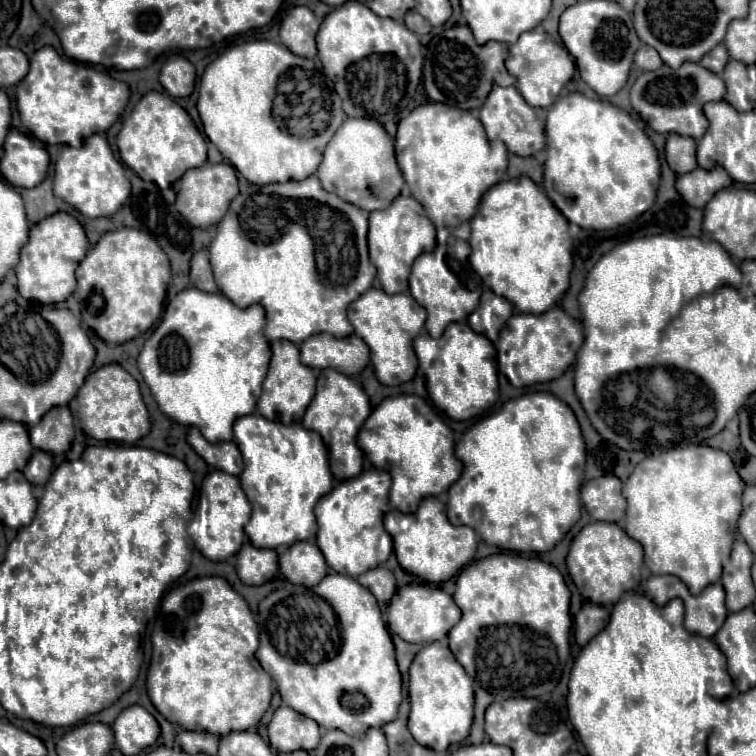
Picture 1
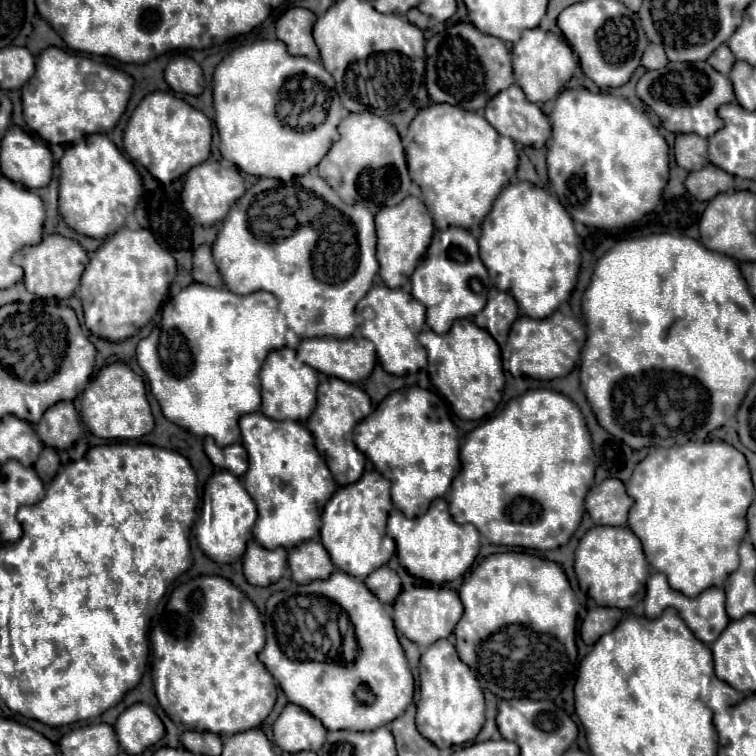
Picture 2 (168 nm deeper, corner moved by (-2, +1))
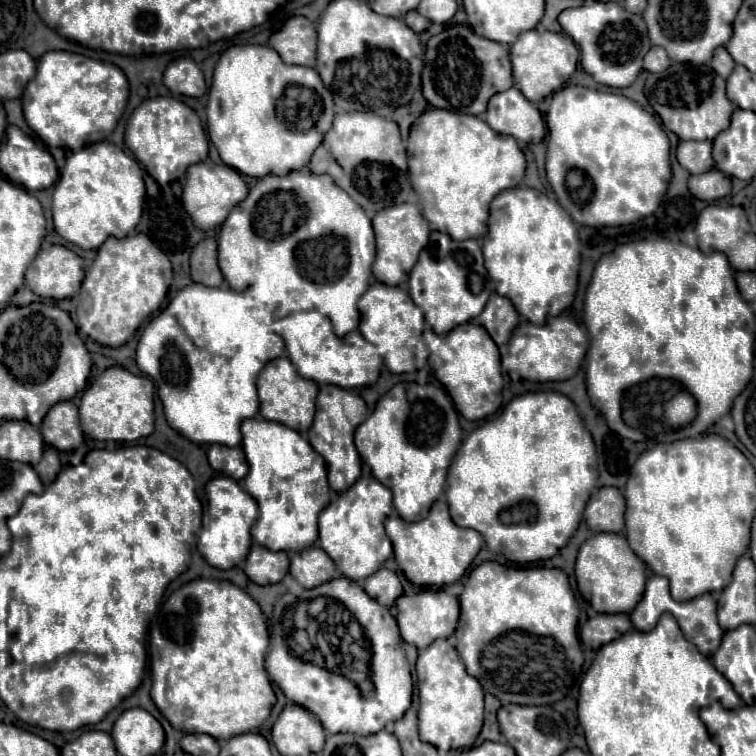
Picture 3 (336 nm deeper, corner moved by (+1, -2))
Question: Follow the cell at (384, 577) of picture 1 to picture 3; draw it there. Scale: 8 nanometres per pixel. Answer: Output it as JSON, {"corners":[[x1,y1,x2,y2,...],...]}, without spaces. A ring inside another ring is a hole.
{"corners":[[381,568,373,576,369,576,367,580,363,580,363,588,381,606,393,606,395,600,403,594,399,576,393,570,387,570,387,568]]}

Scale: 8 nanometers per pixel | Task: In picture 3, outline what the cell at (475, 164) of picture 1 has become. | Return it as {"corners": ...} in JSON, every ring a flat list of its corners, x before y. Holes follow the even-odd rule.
{"corners":[[429,108,415,120,407,144,409,180,419,196,423,216,427,218,432,230,446,232,449,236,453,236,453,240,469,240,485,236,491,200,501,190,519,186,525,176,525,154,517,146,517,140,511,136,511,154,499,152,501,140,503,136,493,132,489,124,477,116,465,116,459,112]]}

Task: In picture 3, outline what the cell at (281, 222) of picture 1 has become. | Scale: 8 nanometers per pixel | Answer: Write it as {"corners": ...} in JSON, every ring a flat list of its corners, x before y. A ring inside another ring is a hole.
{"corners":[[289,172,287,176,269,174,261,178,249,196,237,204,221,226,219,268,233,290,257,286,277,306,273,320,293,312,319,310,333,320,337,336,359,326,357,300,369,288,371,264,375,256,375,234,371,220,351,196,333,184,329,176]]}

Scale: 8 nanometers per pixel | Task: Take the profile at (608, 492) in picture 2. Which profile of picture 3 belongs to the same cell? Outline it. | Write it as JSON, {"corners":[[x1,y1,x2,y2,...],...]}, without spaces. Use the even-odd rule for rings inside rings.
{"corners":[[599,488,587,502,585,522,593,532,623,532,625,498,617,488]]}

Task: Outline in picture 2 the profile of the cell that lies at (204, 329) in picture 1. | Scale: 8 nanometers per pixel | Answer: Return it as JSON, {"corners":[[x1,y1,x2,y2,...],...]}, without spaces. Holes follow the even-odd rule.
{"corners":[[192,283,164,305,162,321,138,343,138,365,146,373,150,389,168,421,198,437,212,437,216,445,226,447,240,439,238,419,244,413,260,409,258,373,266,355,272,349,286,345,286,331,284,315,280,313,278,301,272,293,258,291,242,297,228,289]]}

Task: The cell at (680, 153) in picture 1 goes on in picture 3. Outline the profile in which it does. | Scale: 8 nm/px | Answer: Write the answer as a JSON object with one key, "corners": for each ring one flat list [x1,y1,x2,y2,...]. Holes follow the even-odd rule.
{"corners":[[697,140,679,142,677,160,691,174,701,174,701,172,707,172,707,170,715,168,711,150,713,150,713,142,709,142,709,140,703,140,703,142,697,142]]}

